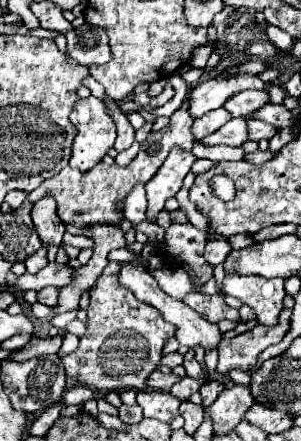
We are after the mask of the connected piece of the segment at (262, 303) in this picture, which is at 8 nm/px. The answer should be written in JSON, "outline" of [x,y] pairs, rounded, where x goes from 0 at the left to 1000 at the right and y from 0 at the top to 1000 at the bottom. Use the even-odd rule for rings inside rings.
{"outline":[[[774,624],[741,633],[741,664],[787,673],[854,710],[867,737],[914,737],[940,701],[940,633],[880,633],[854,624]]]}

